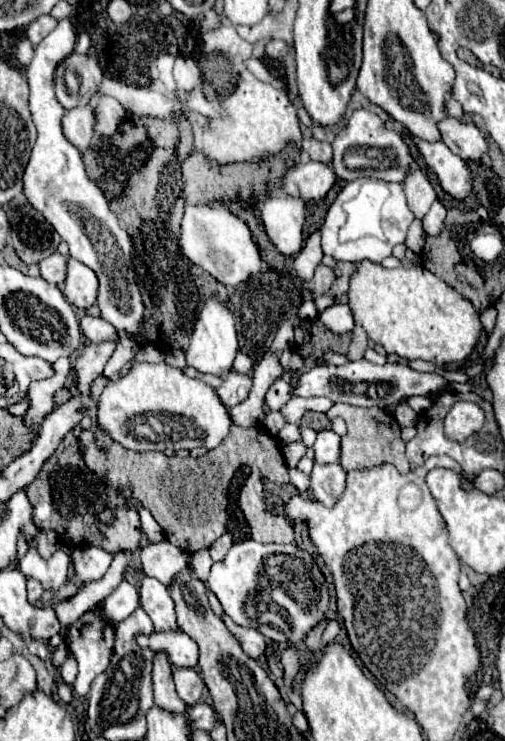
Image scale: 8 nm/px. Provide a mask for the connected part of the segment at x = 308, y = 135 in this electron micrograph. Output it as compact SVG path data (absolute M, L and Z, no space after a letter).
M303 123L301 125L301 131L303 131L303 151L309 155L309 159L313 161L321 161L321 163L331 163L331 155L333 155L333 149L331 149L331 143L321 143L315 139L313 131L309 127L305 127Z

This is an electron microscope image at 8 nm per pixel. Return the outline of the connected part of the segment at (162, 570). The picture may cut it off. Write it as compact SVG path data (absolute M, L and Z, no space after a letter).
M167 539L141 547L141 563L145 575L157 579L165 587L169 587L169 581L173 581L173 577L177 577L181 569L187 569L189 559L191 555L177 549Z

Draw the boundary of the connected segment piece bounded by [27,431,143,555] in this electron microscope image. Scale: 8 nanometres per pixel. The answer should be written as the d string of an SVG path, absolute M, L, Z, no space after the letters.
M73 431L65 435L57 451L45 461L41 471L37 473L35 481L27 487L27 497L33 505L33 523L47 531L55 531L59 535L59 543L67 547L79 547L79 545L95 545L111 555L119 551L137 551L141 547L141 521L139 513L131 509L119 509L115 513L115 525L105 527L99 523L97 513L105 505L105 485L93 477L93 473L87 469L83 455L79 453L77 439Z

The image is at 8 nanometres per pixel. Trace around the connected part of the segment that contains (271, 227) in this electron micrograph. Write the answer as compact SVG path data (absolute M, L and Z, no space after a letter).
M277 197L261 203L261 221L267 237L281 255L299 253L303 247L305 201L299 197Z

